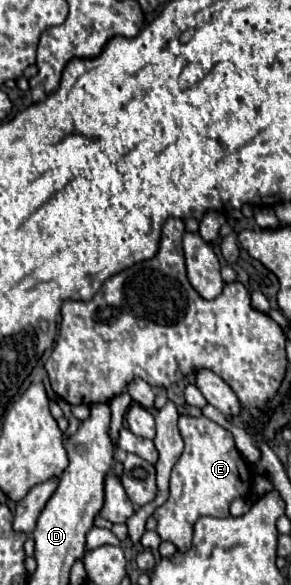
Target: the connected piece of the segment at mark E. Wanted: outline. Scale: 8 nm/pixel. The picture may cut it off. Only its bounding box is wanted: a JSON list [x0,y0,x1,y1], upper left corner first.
[154,415,252,553]

